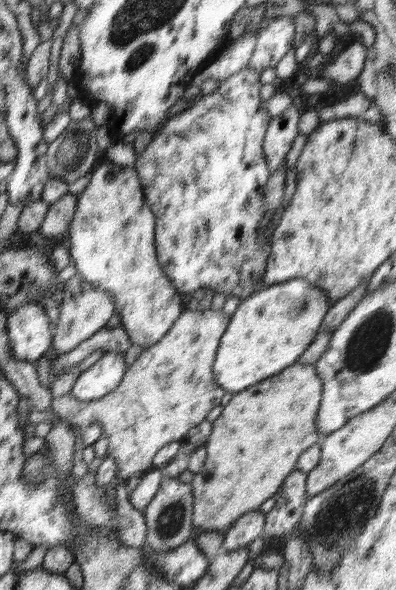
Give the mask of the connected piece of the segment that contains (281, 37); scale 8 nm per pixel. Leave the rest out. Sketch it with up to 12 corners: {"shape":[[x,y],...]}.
{"shape":[[263,18],[248,67],[273,68],[295,43],[295,18]]}

